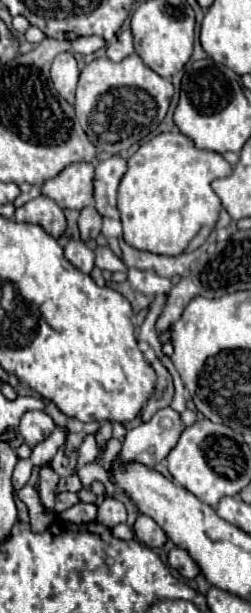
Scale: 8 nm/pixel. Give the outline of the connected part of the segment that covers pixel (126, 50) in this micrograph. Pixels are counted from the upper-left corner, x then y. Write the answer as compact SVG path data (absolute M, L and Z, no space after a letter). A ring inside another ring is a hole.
M120 31L118 41L106 47L106 57L112 61L122 61L124 57L132 55L134 47L132 47L132 33L130 31Z

